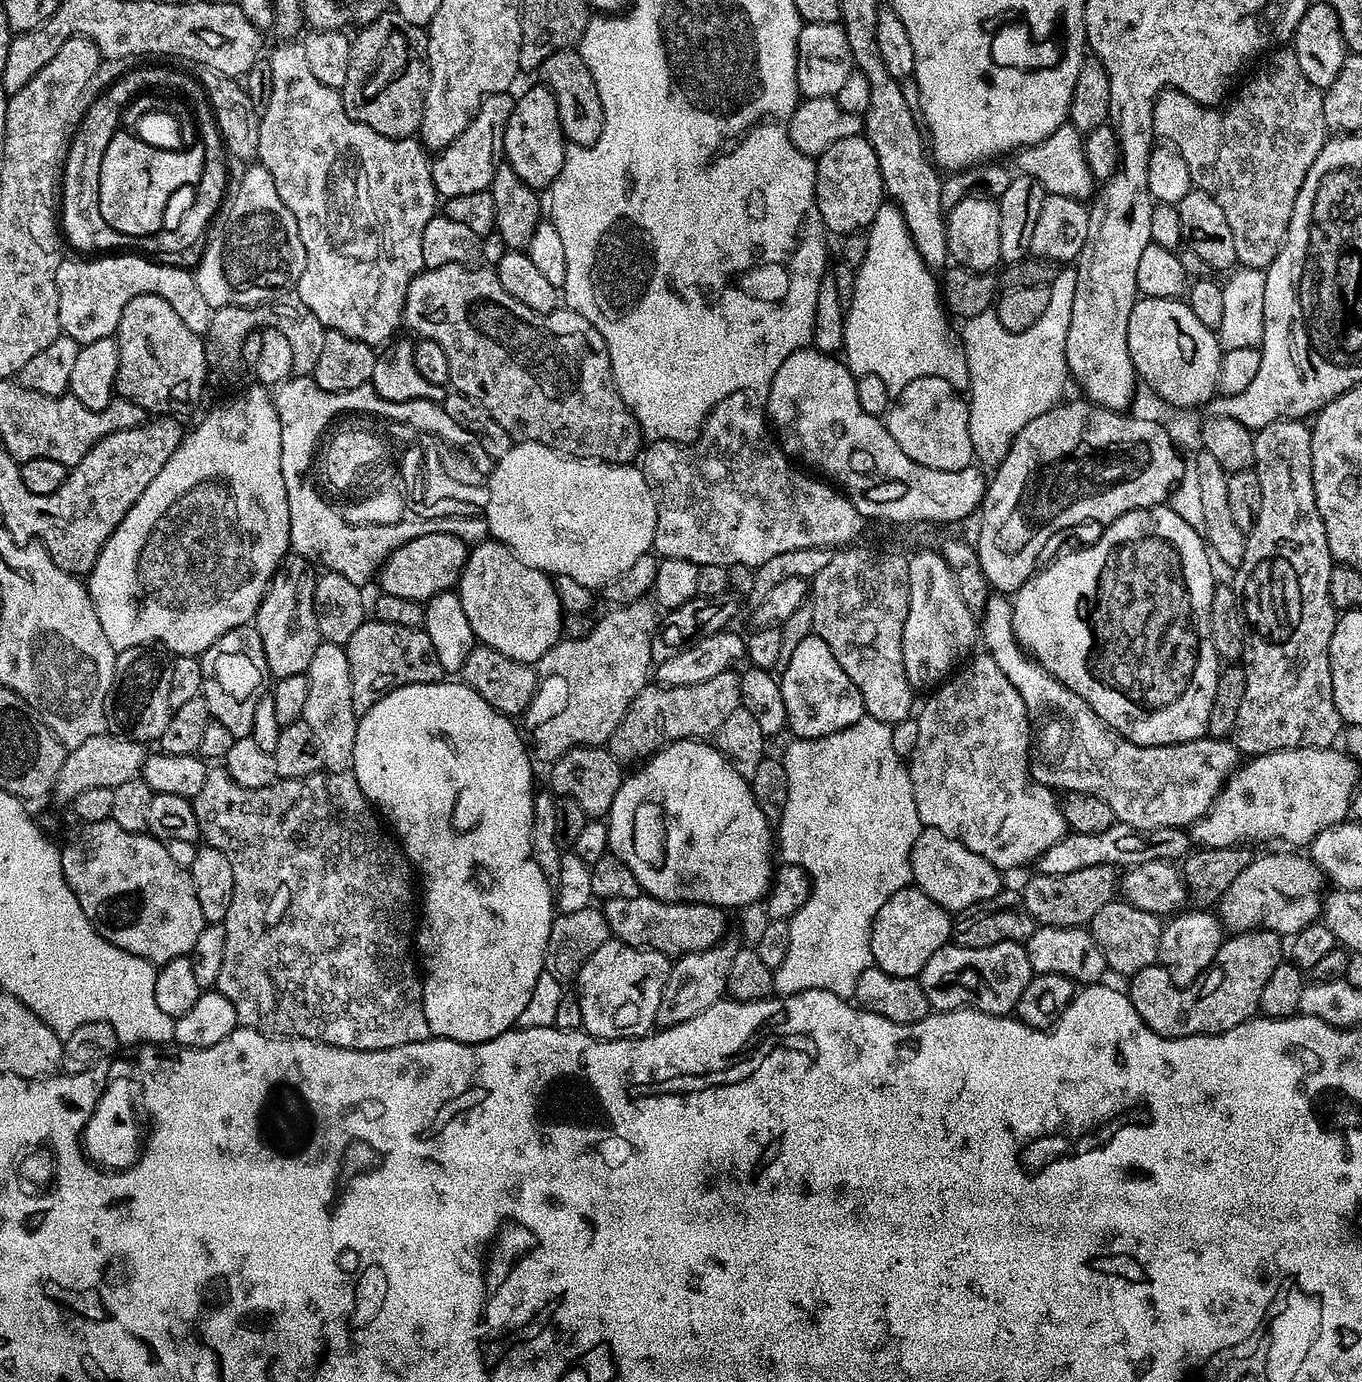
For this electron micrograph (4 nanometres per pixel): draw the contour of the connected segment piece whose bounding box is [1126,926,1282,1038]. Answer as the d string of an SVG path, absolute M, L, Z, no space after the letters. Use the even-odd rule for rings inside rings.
M1259 926L1251 932L1229 935L1221 943L1215 962L1197 980L1183 986L1173 984L1170 974L1159 963L1151 964L1127 981L1128 1000L1138 1010L1138 1018L1159 1036L1219 1036L1260 1012L1262 989L1282 962L1280 943L1280 933Z

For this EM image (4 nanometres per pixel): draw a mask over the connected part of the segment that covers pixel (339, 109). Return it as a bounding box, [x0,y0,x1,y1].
[258,42,438,346]

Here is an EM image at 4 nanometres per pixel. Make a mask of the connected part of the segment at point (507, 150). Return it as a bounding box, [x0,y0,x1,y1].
[503,82,566,190]

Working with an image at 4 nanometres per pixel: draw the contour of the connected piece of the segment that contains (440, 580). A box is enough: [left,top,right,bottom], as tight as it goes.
[378,534,469,602]

